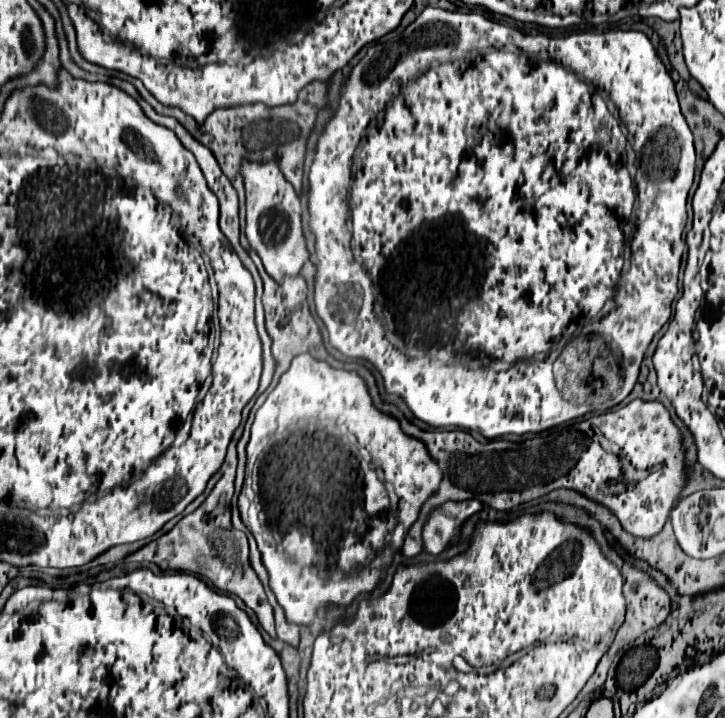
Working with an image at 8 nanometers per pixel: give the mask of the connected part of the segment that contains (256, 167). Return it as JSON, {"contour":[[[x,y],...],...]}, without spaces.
{"contour":[[[276,160],[272,162],[248,162],[240,166],[240,174],[246,186],[246,238],[250,248],[262,258],[266,272],[280,284],[286,276],[298,276],[302,266],[310,260],[304,228],[302,206],[294,186],[284,178]]]}

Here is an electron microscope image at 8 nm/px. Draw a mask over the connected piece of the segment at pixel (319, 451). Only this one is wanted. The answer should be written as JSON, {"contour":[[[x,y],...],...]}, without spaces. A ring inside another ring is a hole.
{"contour":[[[300,354],[300,356],[296,356],[296,358],[292,360],[292,366],[288,368],[288,372],[282,374],[278,386],[268,394],[266,402],[264,402],[258,409],[258,412],[256,412],[254,424],[252,424],[251,427],[250,440],[246,447],[246,454],[249,459],[255,454],[255,458],[257,457],[258,460],[260,460],[260,472],[258,472],[258,476],[260,476],[260,504],[262,504],[262,512],[264,512],[264,516],[266,516],[264,526],[266,526],[266,532],[268,532],[268,536],[270,536],[270,540],[264,540],[262,534],[254,534],[254,536],[256,536],[258,550],[260,550],[262,556],[264,556],[264,564],[266,564],[268,574],[270,574],[270,588],[272,588],[272,592],[276,594],[278,604],[284,608],[288,622],[298,624],[298,626],[310,626],[310,624],[316,620],[318,610],[324,612],[324,610],[328,608],[330,602],[336,604],[336,606],[348,606],[348,604],[352,604],[352,600],[354,600],[358,594],[362,594],[362,592],[374,592],[374,589],[378,586],[380,581],[384,579],[386,568],[391,565],[394,555],[400,552],[400,548],[402,548],[402,544],[404,544],[404,538],[406,538],[410,526],[412,526],[412,524],[416,522],[416,518],[420,516],[422,504],[424,504],[432,494],[436,494],[436,490],[438,490],[438,486],[440,486],[440,480],[444,478],[444,472],[440,472],[440,466],[436,464],[436,460],[432,460],[432,456],[428,456],[428,448],[424,448],[422,440],[416,440],[414,436],[404,434],[404,430],[400,428],[400,422],[398,422],[394,416],[384,414],[384,412],[380,412],[380,410],[374,406],[372,396],[368,394],[368,386],[366,386],[364,378],[362,378],[358,372],[348,372],[348,370],[332,368],[328,362],[316,360],[316,358],[312,358],[310,354]],[[376,466],[384,470],[386,480],[394,484],[396,494],[400,496],[400,504],[398,504],[398,512],[396,512],[396,516],[398,516],[398,526],[396,526],[396,516],[390,512],[390,496],[388,496],[388,490],[386,490],[384,482],[378,480]],[[388,542],[390,542],[390,548],[388,548],[386,552],[382,552],[380,556],[376,556],[376,552],[382,550]],[[290,552],[310,552],[310,554],[316,552],[318,562],[322,562],[324,566],[328,564],[328,562],[326,562],[326,552],[350,552],[350,556],[340,556],[340,562],[334,562],[332,566],[328,564],[328,568],[322,568],[324,574],[318,576],[318,574],[314,574],[308,566],[304,566],[304,568],[298,566],[298,564],[296,564],[296,558],[294,558]],[[364,558],[366,558],[366,562],[370,562],[370,564],[364,566],[364,570],[362,570],[362,568],[356,568],[356,564],[360,564],[360,562],[356,562],[356,560],[364,560]],[[330,568],[340,568],[340,570],[344,570],[344,572],[352,572],[352,568],[356,568],[356,570],[354,570],[352,574],[348,574],[348,576],[342,576],[342,572],[336,572],[336,570],[330,570]]]}

